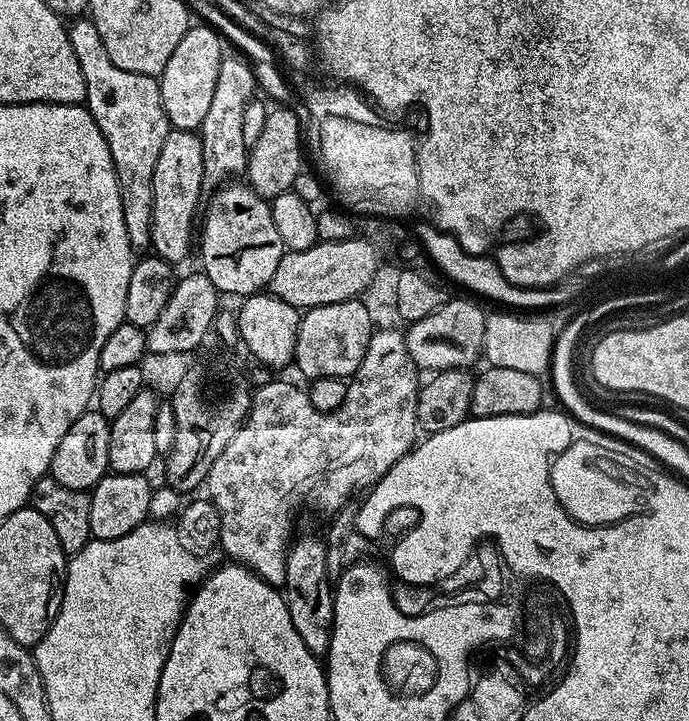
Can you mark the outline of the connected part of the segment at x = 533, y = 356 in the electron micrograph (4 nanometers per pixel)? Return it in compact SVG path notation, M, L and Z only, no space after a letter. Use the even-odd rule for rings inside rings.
M549 307L536 310L531 314L517 314L512 310L498 310L484 321L483 359L493 368L506 370L523 370L525 374L543 377L552 366L552 351L556 339L564 328L566 321L563 307Z

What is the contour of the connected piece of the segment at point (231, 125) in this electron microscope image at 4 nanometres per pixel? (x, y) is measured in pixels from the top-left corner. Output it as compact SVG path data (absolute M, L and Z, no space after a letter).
M229 51L220 57L218 82L214 82L214 99L210 101L210 111L198 129L204 155L204 187L208 190L221 187L229 178L235 177L232 176L235 172L244 174L248 171L248 147L242 138L242 114L257 95L258 87L253 66L247 57L239 51Z

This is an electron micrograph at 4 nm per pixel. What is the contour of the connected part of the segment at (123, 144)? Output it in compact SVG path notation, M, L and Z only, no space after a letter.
M76 18L67 25L70 46L74 46L74 58L82 66L82 78L86 82L86 107L94 118L106 146L110 146L110 158L118 178L118 190L122 194L122 218L126 218L126 234L133 249L147 249L152 242L152 215L154 214L154 166L158 166L158 154L166 134L170 130L166 110L162 106L160 82L157 77L130 74L130 70L118 70L98 38L98 26L90 18Z

